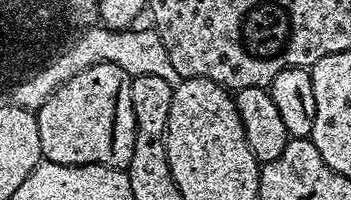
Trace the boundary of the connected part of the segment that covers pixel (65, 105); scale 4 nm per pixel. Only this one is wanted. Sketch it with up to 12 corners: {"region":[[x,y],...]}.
{"region":[[93,62],[36,112],[52,166],[123,169],[132,76]]}

